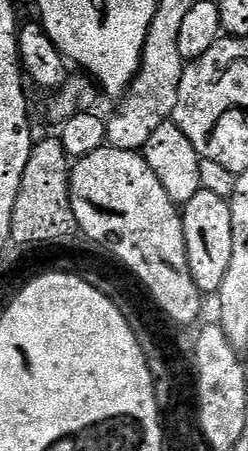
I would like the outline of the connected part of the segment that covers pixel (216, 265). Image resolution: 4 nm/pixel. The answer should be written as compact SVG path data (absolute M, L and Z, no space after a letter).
M201 190L183 206L181 212L183 222L183 238L187 246L187 266L191 270L191 278L195 286L203 294L216 294L221 291L221 283L227 274L227 266L231 266L231 206L229 201L219 198L219 194L211 194L211 190Z

